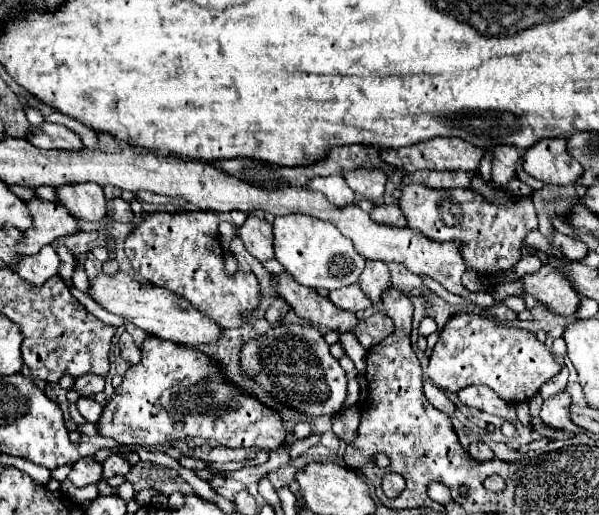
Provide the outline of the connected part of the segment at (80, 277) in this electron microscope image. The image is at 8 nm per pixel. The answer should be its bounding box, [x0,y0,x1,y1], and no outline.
[72,259,88,293]

